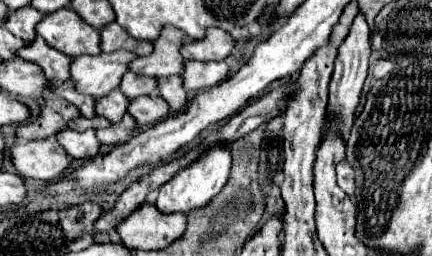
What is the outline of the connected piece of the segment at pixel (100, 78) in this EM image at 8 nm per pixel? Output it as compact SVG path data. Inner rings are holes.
M116 51L116 53L100 53L100 55L80 55L72 61L72 81L76 83L76 91L84 95L92 95L100 99L102 95L108 95L112 89L116 89L128 71L128 63L134 61L138 55L132 51Z

